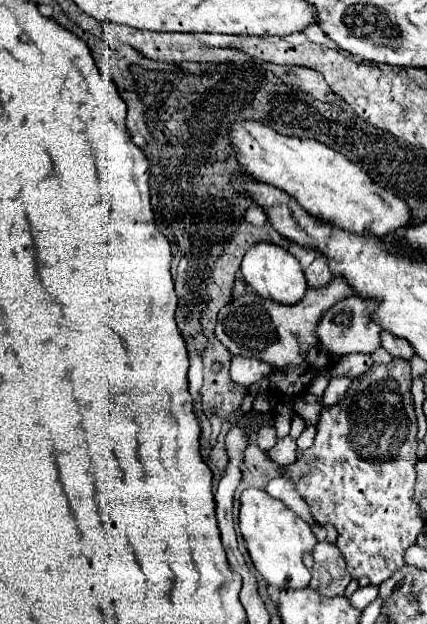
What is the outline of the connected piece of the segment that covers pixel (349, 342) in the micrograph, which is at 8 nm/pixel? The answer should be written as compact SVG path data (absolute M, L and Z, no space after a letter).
M359 296L347 298L345 304L335 304L319 322L317 334L319 334L319 346L311 348L307 352L307 362L315 368L321 368L319 362L323 362L323 366L329 364L329 356L345 356L351 352L375 352L379 348L379 332L383 328L379 328L379 324L373 322L373 312L379 306L379 300L363 300Z

